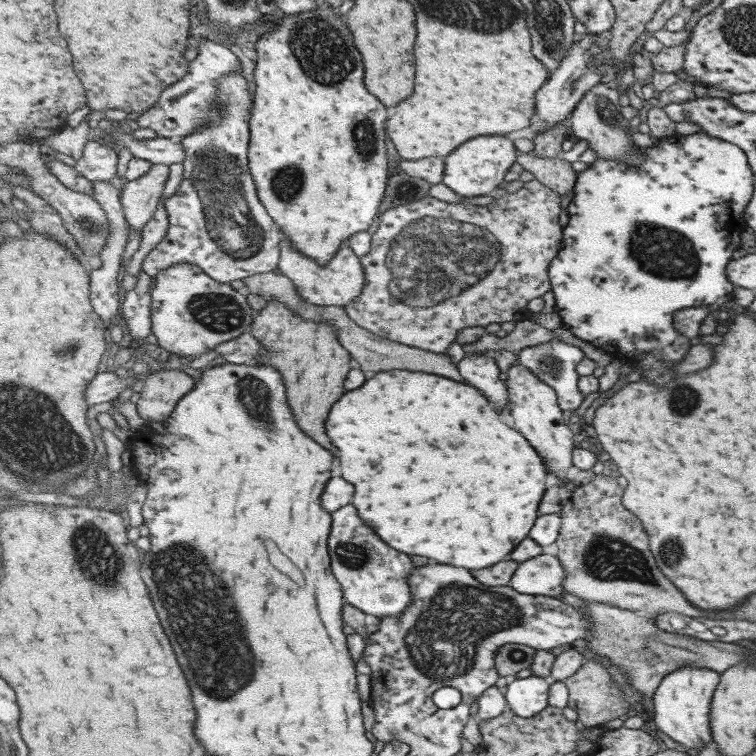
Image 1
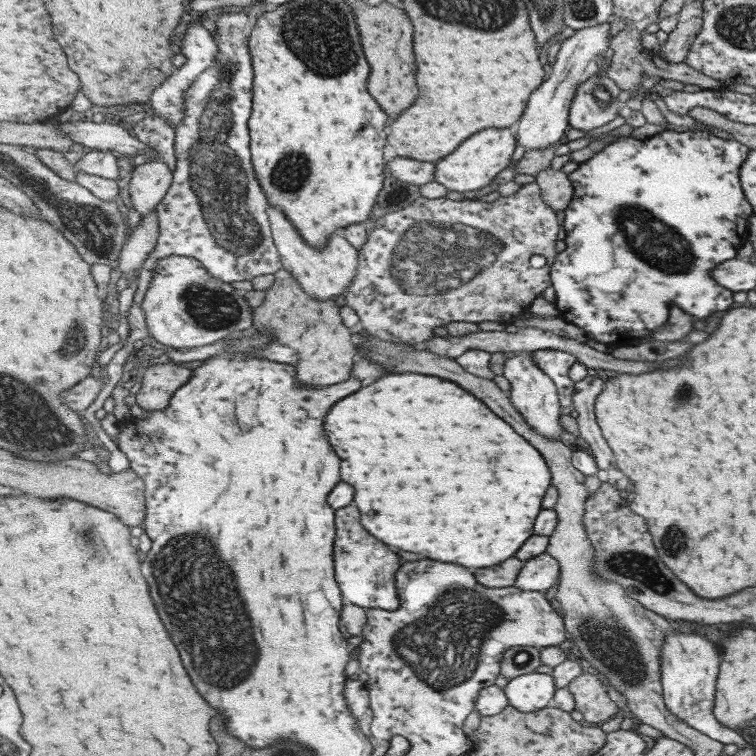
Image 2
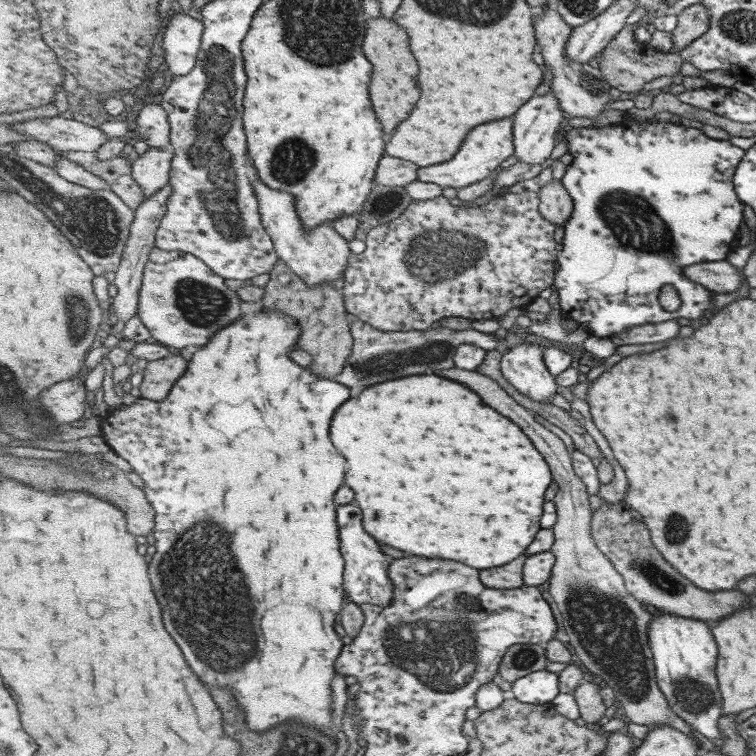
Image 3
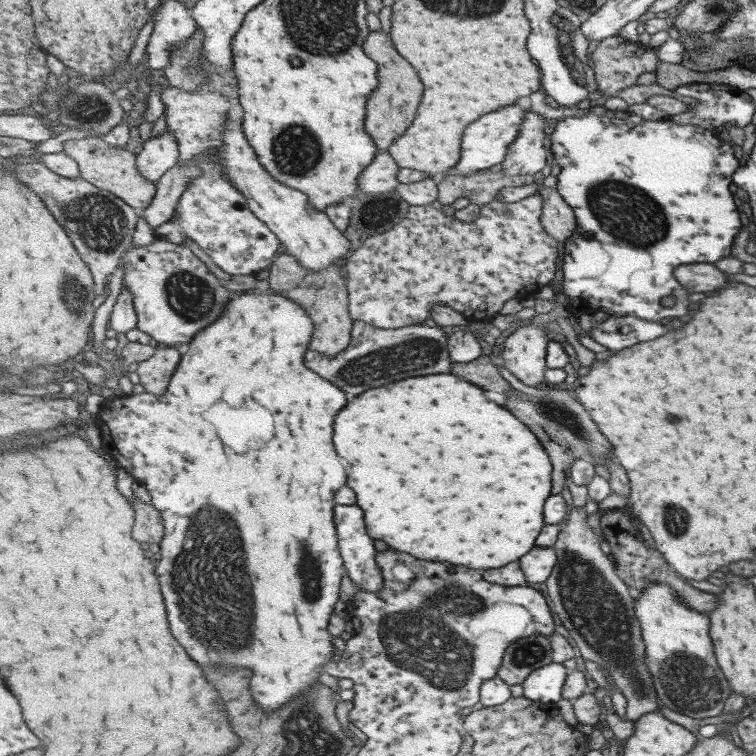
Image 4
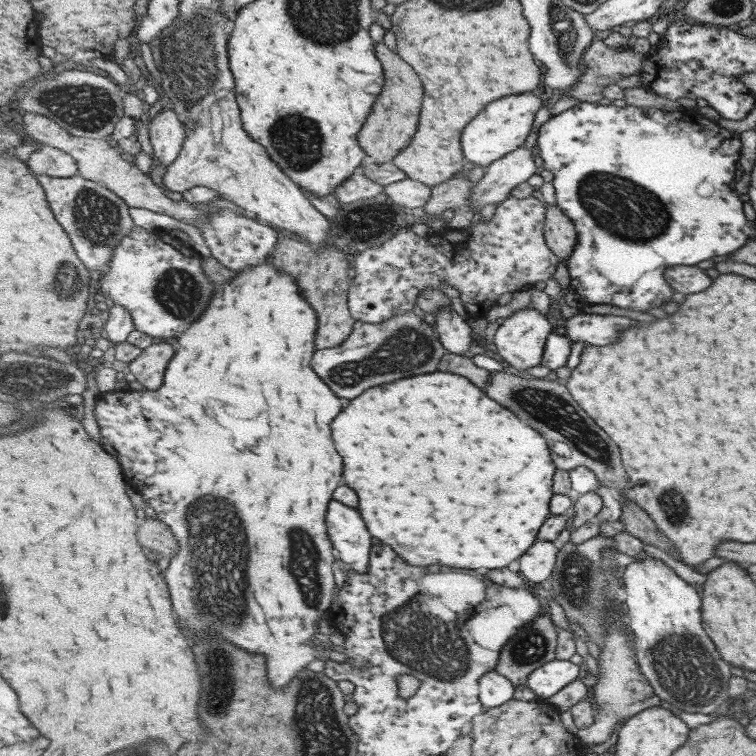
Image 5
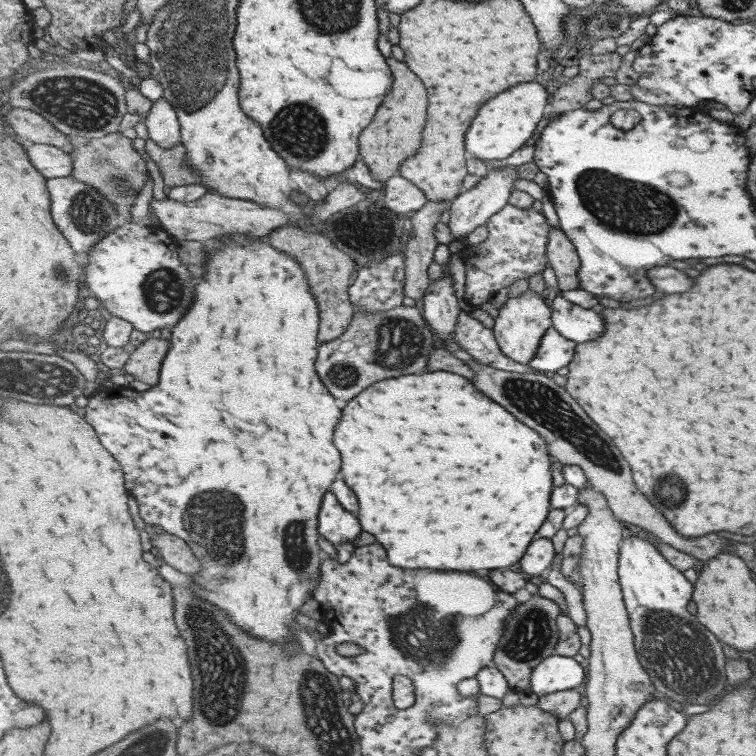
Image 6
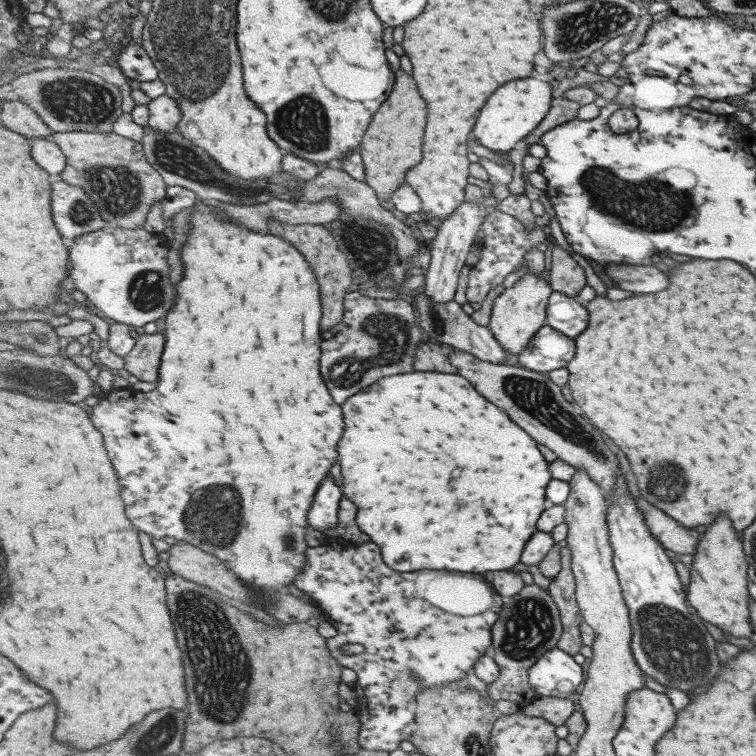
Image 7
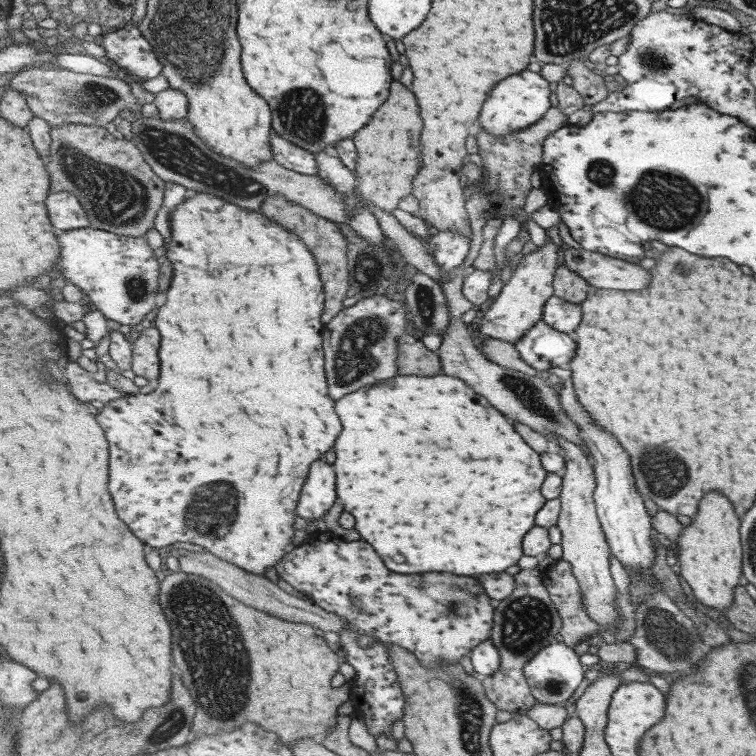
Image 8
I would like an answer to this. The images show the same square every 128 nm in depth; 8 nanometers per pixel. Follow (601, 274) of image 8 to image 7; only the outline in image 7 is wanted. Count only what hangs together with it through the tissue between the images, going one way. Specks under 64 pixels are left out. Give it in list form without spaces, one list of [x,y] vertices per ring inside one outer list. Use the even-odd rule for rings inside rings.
[[[609,266],[602,268],[617,284],[617,288],[651,294],[651,292],[663,292],[671,286],[671,280],[665,272],[661,272],[655,266]]]

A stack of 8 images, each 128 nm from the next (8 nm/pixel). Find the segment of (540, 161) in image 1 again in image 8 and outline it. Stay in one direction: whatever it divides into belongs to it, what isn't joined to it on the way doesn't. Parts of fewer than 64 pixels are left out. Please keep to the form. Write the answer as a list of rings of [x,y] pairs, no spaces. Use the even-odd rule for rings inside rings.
[[[564,263],[561,267],[557,267],[554,292],[558,298],[571,303],[583,304],[592,288],[593,286],[571,267],[567,267]]]

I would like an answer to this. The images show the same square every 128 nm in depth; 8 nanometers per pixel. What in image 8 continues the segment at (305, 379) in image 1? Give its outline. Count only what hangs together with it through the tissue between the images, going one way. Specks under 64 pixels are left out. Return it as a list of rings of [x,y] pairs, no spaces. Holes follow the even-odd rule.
[[[283,194],[268,197],[263,202],[261,211],[265,216],[269,216],[273,222],[279,222],[281,226],[285,226],[285,228],[297,234],[315,255],[320,267],[321,278],[325,282],[325,292],[327,294],[325,324],[329,324],[333,321],[333,318],[336,318],[344,310],[343,304],[345,304],[345,299],[348,298],[350,272],[348,239],[345,238],[338,223],[315,214],[305,206],[287,199],[287,196]]]

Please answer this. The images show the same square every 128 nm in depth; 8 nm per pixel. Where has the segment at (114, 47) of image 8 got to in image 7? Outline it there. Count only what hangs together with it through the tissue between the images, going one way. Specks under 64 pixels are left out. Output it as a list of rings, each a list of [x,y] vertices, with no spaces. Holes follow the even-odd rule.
[[[134,44],[119,48],[117,52],[119,68],[126,78],[135,78],[142,82],[153,82],[160,78],[161,71],[149,56],[143,44]]]

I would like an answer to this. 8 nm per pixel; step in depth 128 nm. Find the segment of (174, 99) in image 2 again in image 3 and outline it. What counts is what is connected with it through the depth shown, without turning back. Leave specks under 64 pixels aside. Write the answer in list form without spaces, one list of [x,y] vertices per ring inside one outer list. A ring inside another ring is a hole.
[[[183,12],[169,20],[169,30],[163,36],[163,59],[175,77],[187,75],[197,66],[204,32],[202,19],[197,20]]]

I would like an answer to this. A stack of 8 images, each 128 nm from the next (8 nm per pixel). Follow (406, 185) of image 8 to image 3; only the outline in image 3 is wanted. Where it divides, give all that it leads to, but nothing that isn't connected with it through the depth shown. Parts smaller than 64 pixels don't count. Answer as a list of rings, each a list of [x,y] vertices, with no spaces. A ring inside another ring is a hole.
[[[379,17],[369,18],[365,37],[365,54],[369,54],[369,60],[375,64],[375,74],[371,82],[371,94],[373,94],[373,106],[377,106],[377,114],[381,114],[381,122],[385,122],[385,130],[393,132],[415,108],[415,104],[421,98],[421,86],[419,86],[419,64],[411,52],[411,38],[397,24],[395,18]]]

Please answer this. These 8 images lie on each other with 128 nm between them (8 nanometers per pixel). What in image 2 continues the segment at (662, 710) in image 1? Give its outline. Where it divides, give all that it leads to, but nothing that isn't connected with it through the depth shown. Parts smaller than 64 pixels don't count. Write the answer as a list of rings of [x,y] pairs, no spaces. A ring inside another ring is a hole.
[[[675,632],[667,638],[661,648],[661,681],[664,686],[666,708],[669,708],[681,722],[701,734],[721,742],[734,744],[738,748],[745,745],[747,738],[733,732],[713,718],[713,688],[720,672],[720,659],[717,646],[705,636]]]

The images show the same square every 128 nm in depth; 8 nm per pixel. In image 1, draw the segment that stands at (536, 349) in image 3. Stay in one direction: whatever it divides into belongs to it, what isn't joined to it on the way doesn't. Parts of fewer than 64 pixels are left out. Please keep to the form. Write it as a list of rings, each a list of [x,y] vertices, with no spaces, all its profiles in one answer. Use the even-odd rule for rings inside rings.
[[[517,363],[508,372],[507,388],[509,393],[509,412],[514,418],[514,426],[529,438],[529,443],[539,452],[549,473],[560,480],[560,486],[570,480],[575,472],[573,452],[577,438],[565,420],[565,412],[560,407],[560,399],[553,386],[537,378],[531,370]]]

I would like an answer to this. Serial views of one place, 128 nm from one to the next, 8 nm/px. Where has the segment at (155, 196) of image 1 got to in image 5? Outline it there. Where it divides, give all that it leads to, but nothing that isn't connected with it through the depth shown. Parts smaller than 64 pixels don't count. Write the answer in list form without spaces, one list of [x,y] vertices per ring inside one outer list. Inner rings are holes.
[[[172,108],[166,110],[165,112],[159,112],[148,124],[150,132],[150,140],[153,146],[153,155],[155,159],[152,160],[152,167],[163,166],[168,167],[177,160],[179,153],[183,150],[183,146],[186,140],[186,127],[184,126],[184,121]]]

